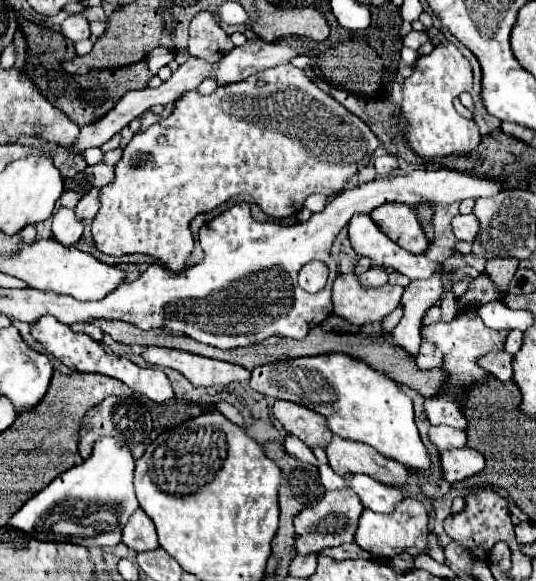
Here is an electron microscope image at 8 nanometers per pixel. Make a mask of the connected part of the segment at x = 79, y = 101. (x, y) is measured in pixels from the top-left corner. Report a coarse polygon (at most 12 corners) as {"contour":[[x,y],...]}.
{"contour":[[24,25],[24,71],[78,127],[146,89],[144,59],[122,69],[70,75],[64,35]]}

